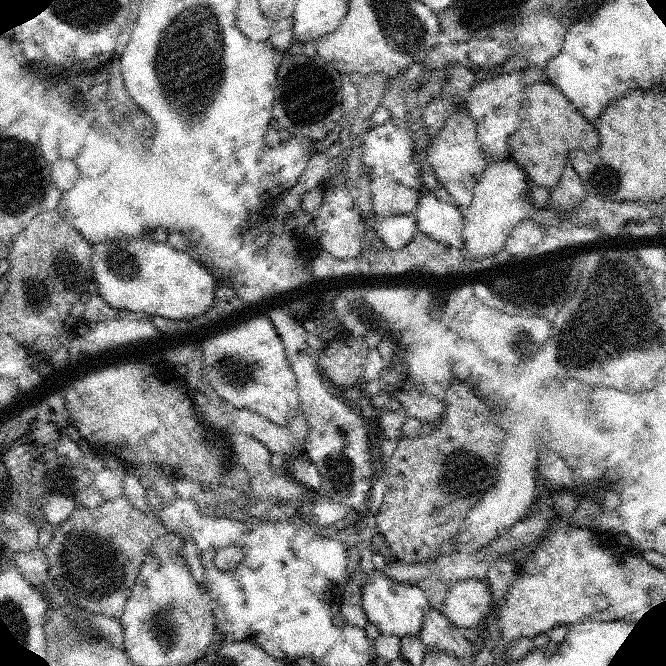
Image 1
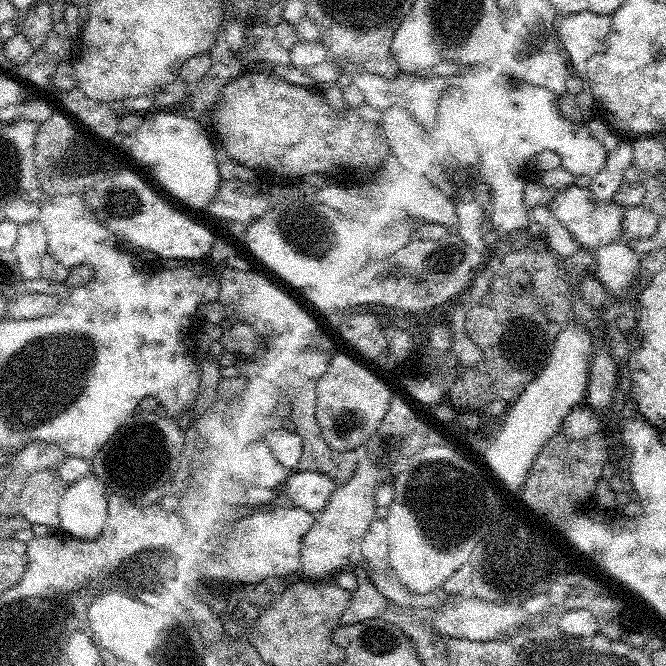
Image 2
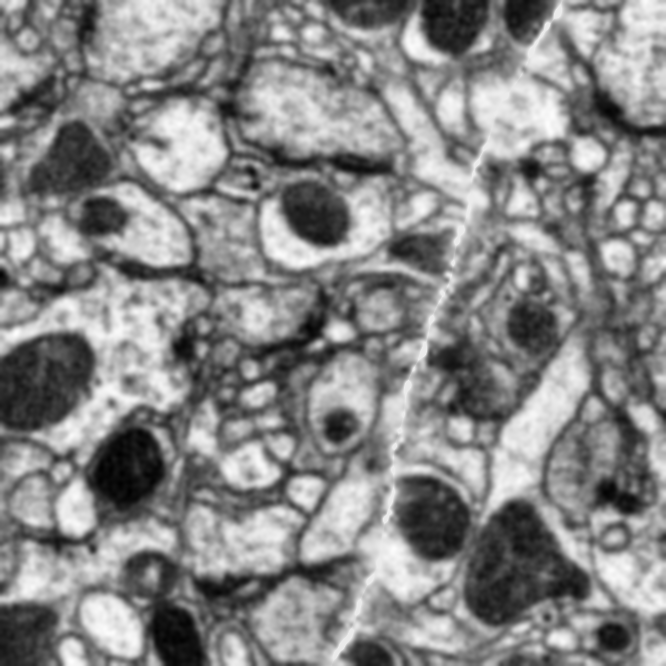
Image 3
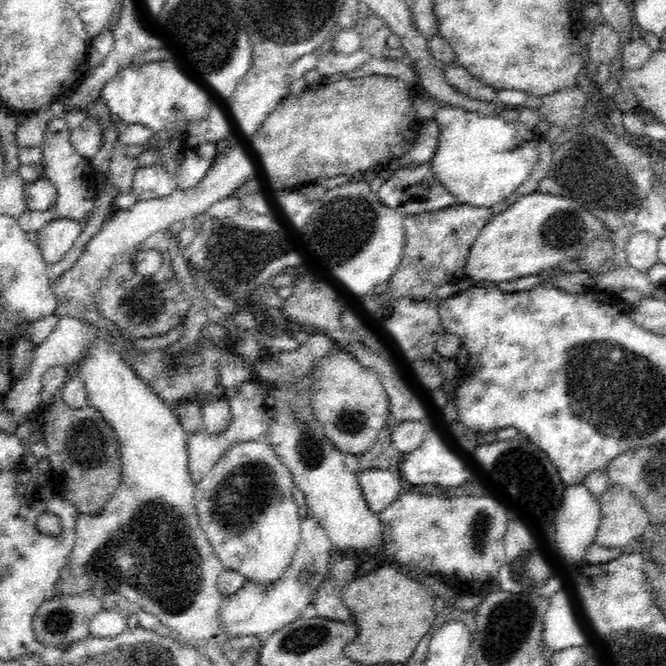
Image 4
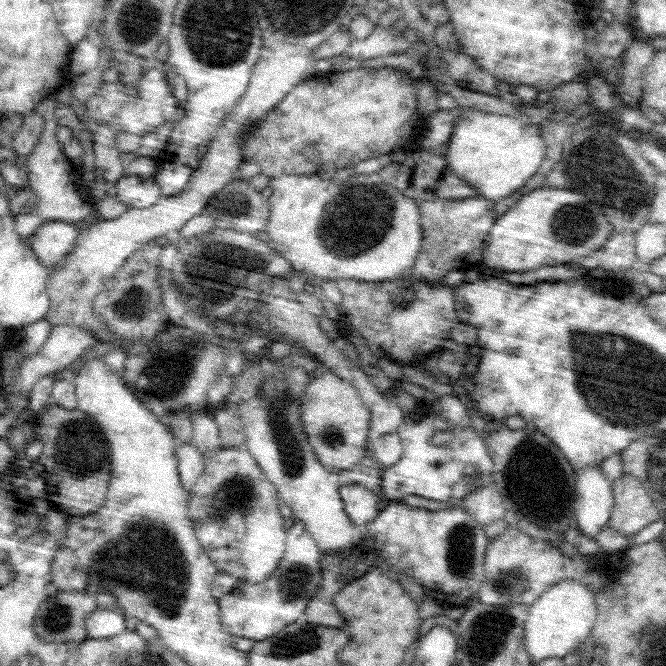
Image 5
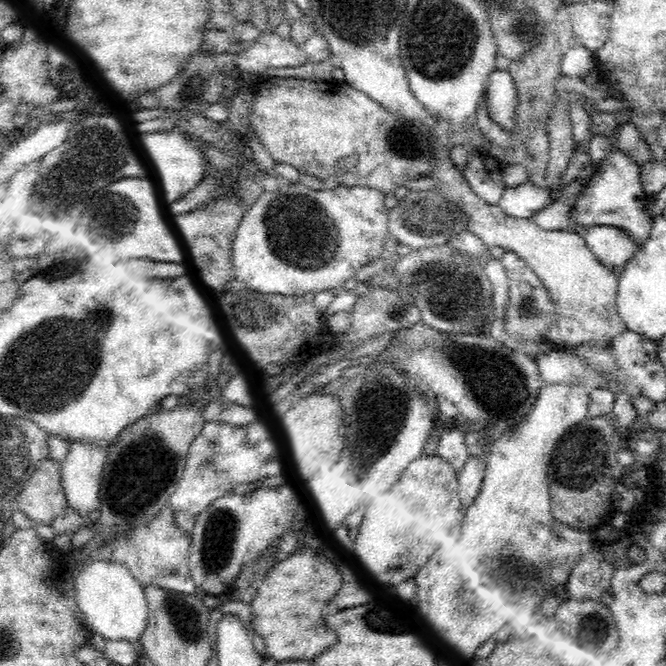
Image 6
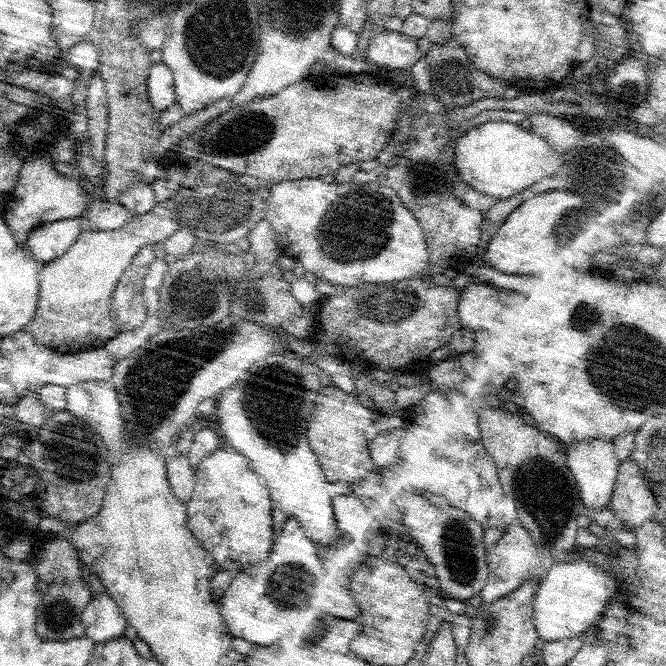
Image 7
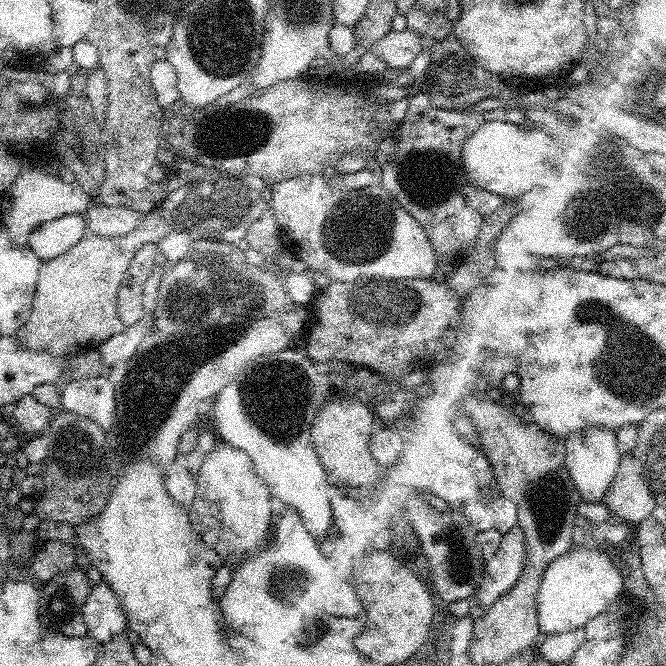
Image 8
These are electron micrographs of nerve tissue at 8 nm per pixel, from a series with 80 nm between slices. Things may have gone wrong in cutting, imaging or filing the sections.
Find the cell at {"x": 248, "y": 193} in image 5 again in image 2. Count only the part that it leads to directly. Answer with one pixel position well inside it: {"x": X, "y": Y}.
{"x": 401, "y": 233}

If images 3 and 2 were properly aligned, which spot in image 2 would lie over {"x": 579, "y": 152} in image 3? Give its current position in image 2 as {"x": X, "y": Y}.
{"x": 574, "y": 156}

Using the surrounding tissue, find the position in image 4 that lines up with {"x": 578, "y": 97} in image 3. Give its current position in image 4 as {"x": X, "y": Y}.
{"x": 101, "y": 77}

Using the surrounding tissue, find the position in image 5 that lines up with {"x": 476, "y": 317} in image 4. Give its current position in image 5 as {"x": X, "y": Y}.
{"x": 488, "y": 308}

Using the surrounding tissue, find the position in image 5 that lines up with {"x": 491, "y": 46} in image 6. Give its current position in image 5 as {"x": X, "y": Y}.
{"x": 171, "y": 37}

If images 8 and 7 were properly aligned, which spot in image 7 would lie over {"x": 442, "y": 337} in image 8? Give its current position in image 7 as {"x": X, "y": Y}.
{"x": 440, "y": 335}

